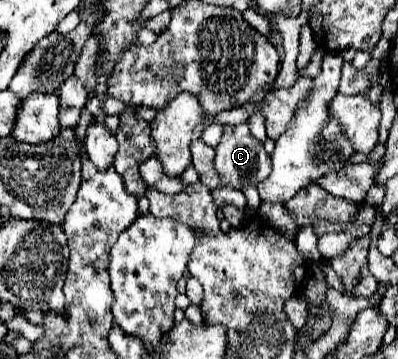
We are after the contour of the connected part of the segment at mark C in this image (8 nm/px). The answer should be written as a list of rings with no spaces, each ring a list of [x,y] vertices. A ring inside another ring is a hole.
[[[227,124],[215,150],[215,168],[227,186],[243,188],[257,184],[271,172],[271,160],[263,144],[249,132],[249,124]]]

